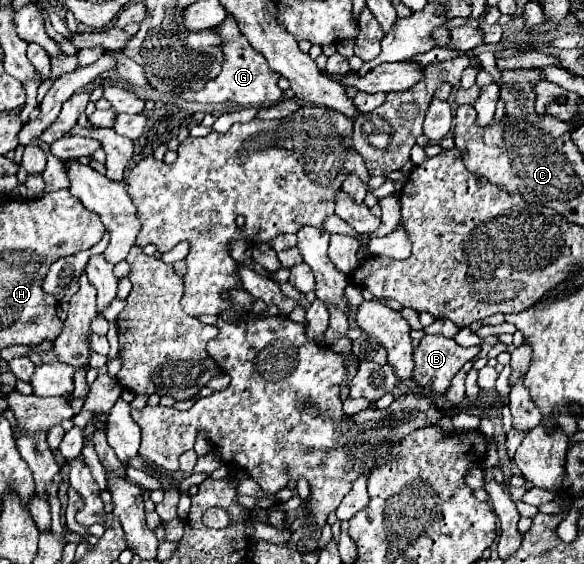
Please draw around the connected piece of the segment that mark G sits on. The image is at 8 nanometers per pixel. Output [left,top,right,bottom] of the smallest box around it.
[180,16,282,106]

